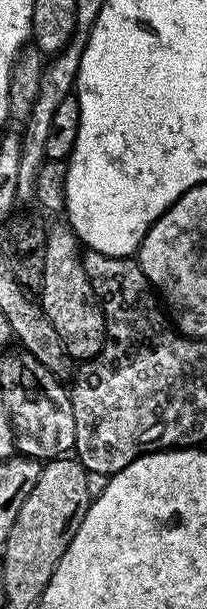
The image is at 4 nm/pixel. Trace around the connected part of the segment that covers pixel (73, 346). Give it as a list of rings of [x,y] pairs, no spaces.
[[[62,225],[55,231],[53,228],[47,234],[40,302],[42,312],[48,317],[48,321],[52,321],[52,329],[56,329],[71,359],[95,359],[106,340],[106,313],[94,295],[88,273],[84,273],[80,258],[80,240],[69,226]]]

